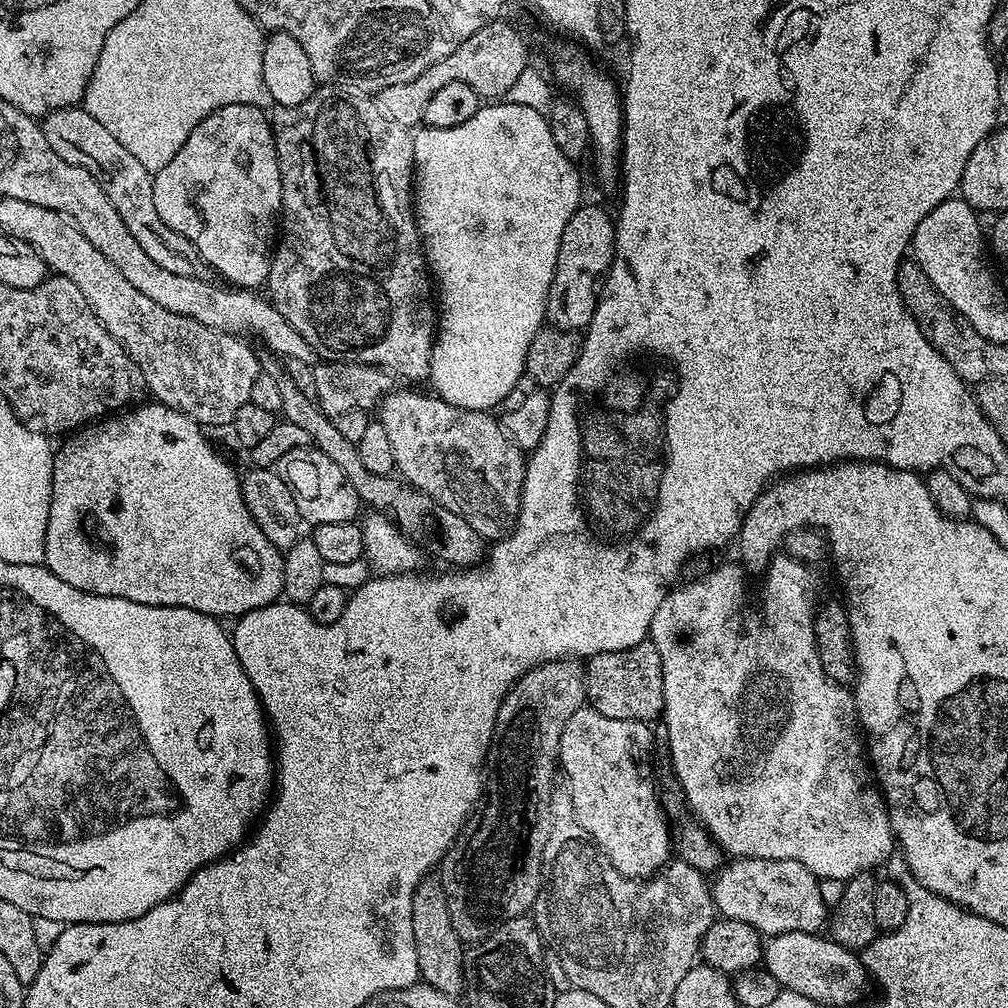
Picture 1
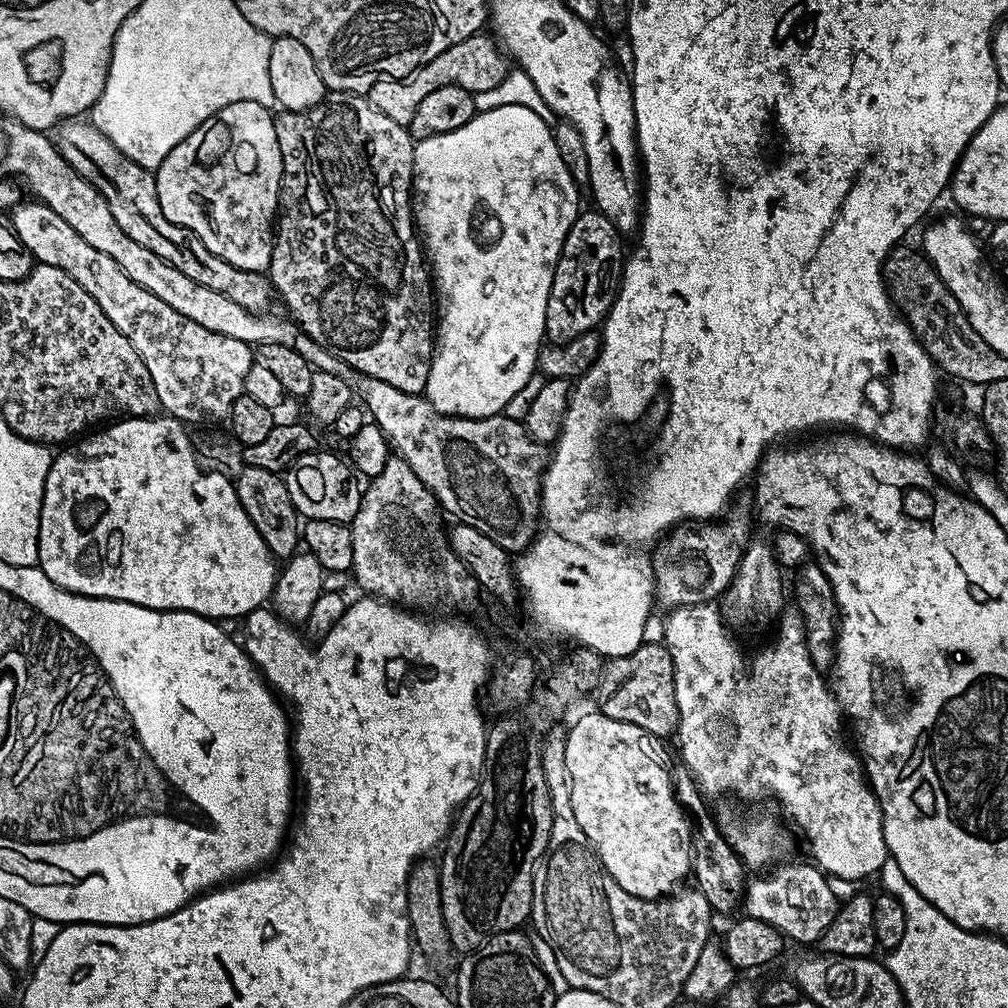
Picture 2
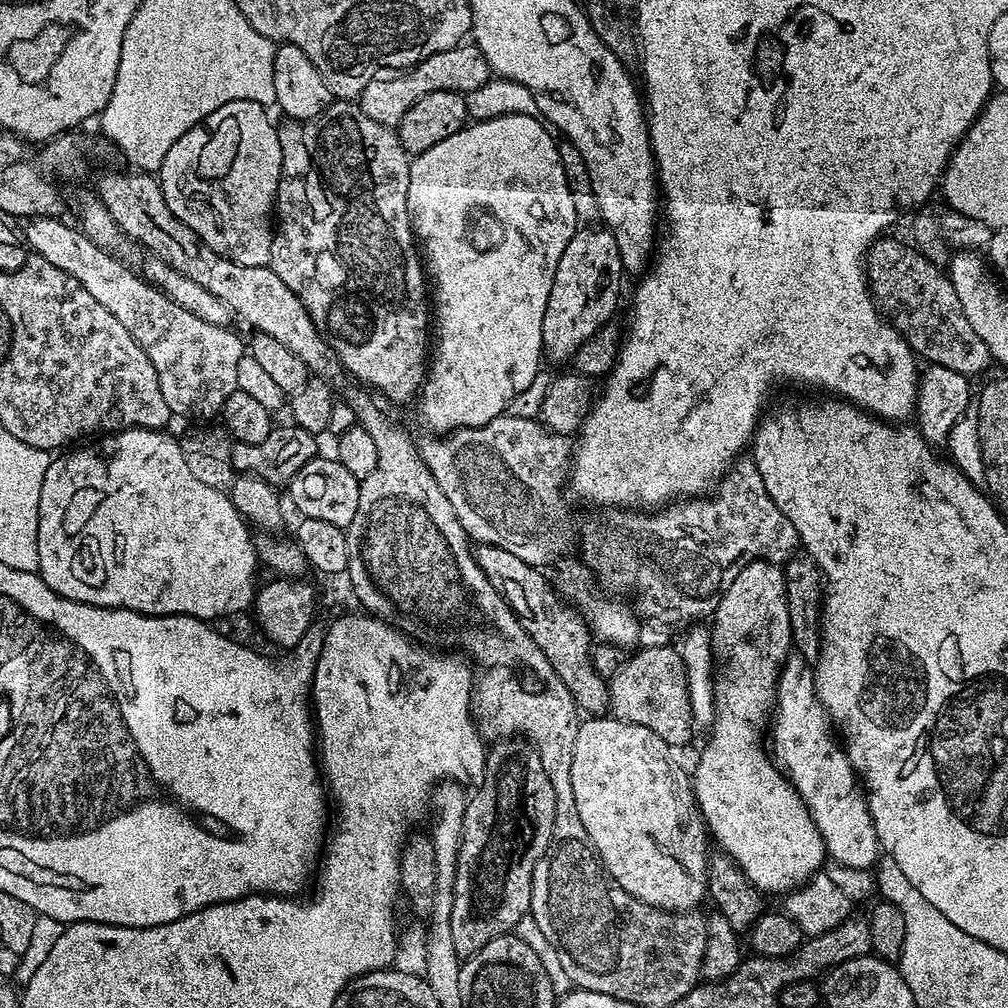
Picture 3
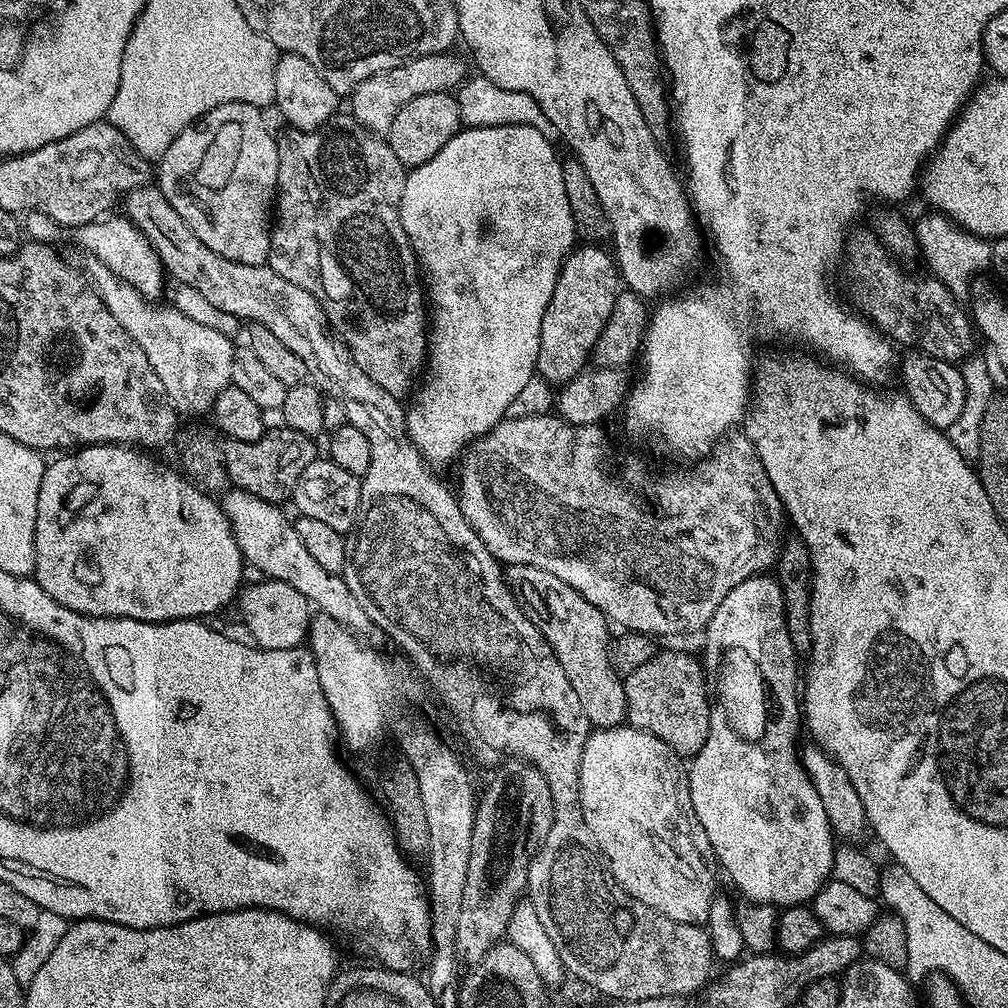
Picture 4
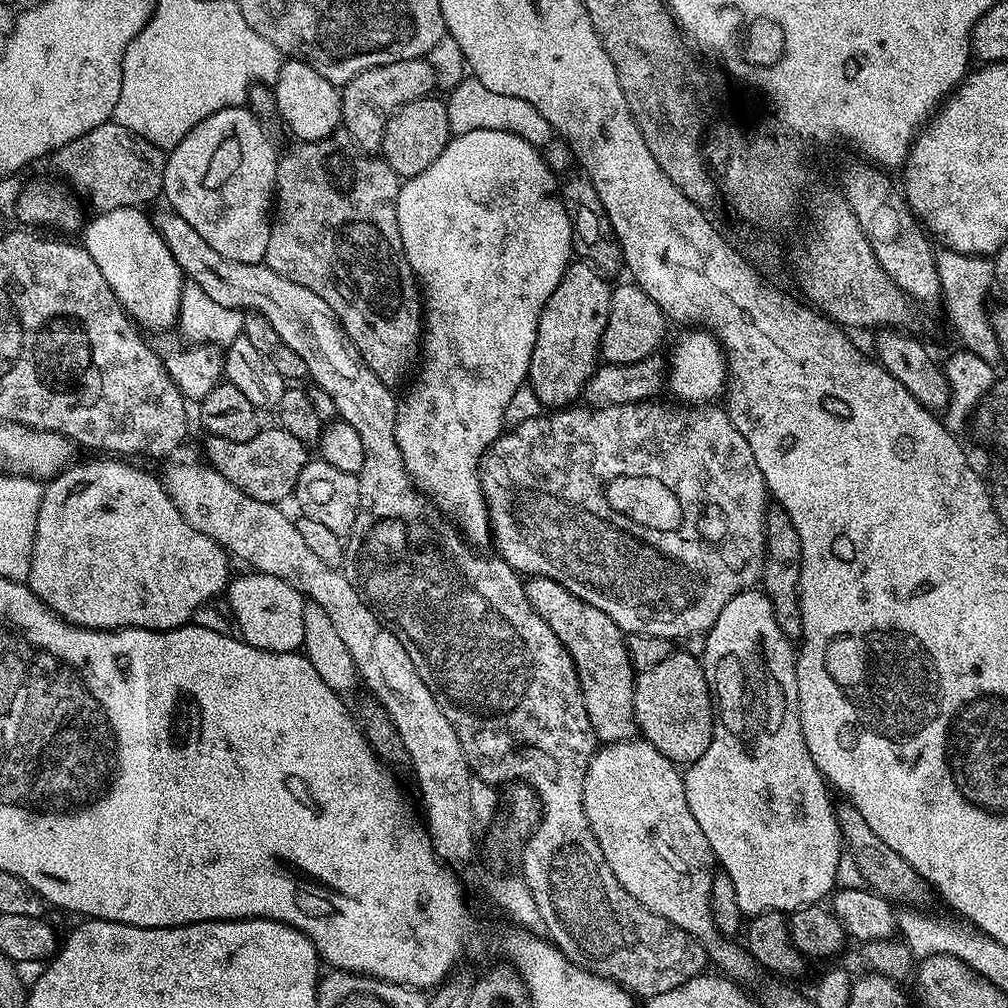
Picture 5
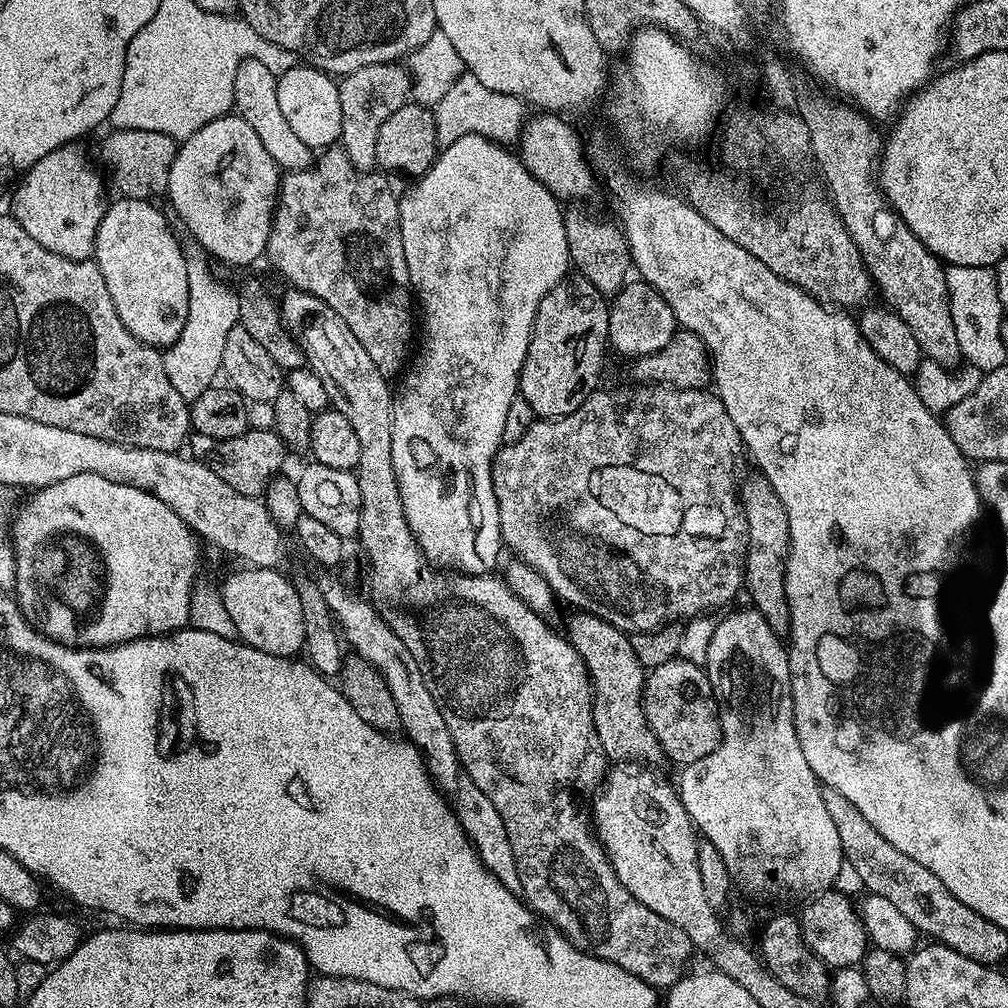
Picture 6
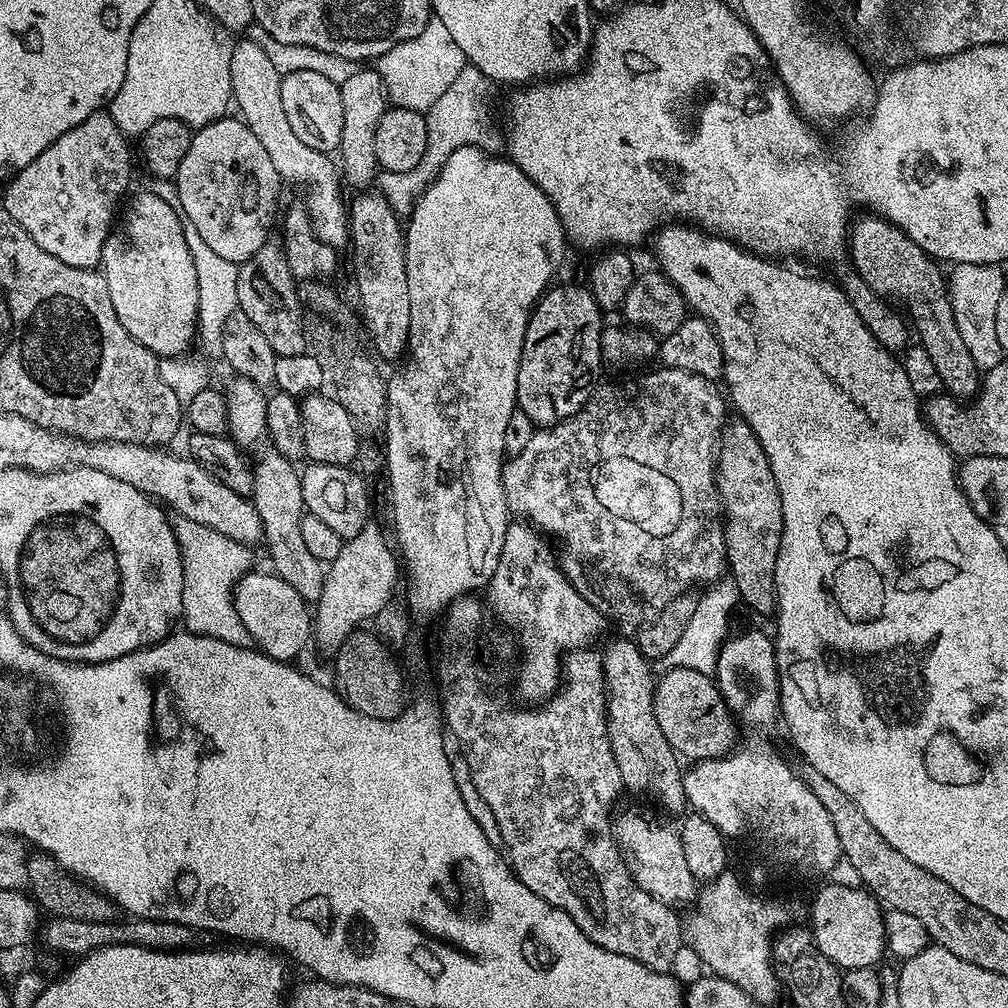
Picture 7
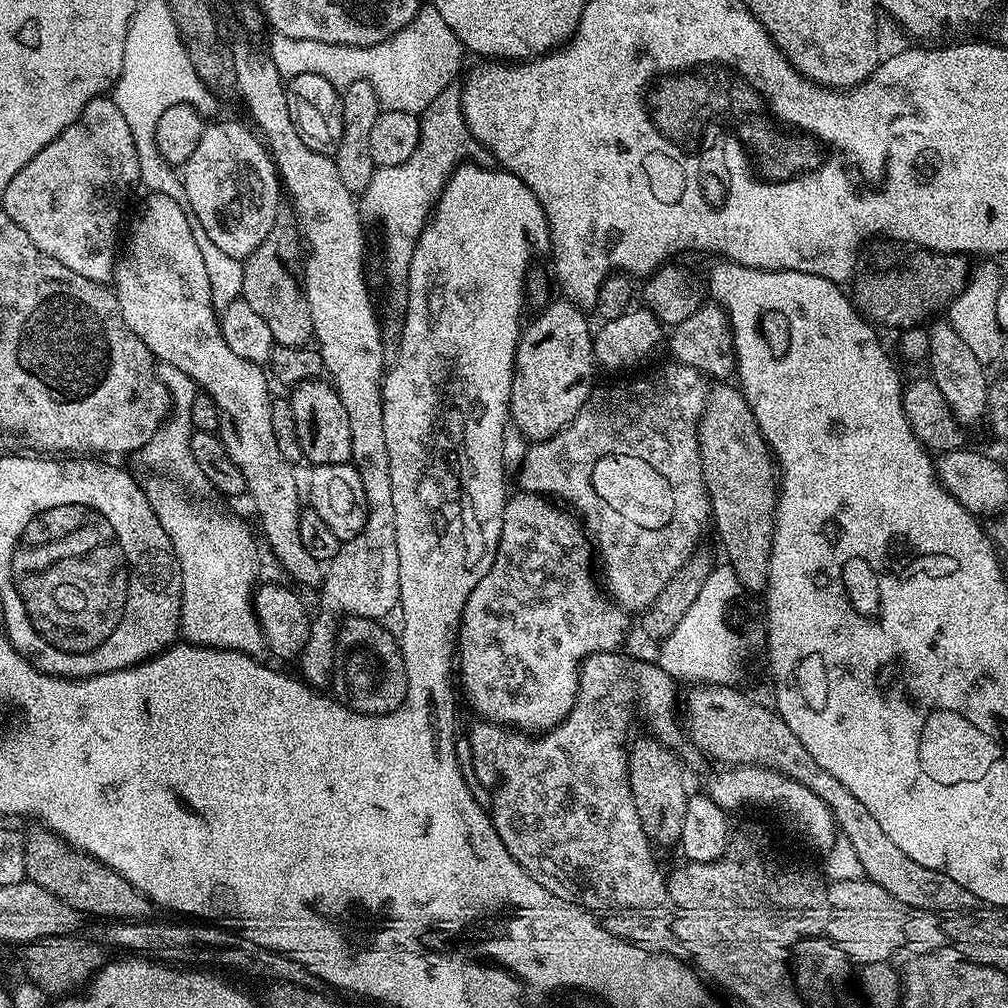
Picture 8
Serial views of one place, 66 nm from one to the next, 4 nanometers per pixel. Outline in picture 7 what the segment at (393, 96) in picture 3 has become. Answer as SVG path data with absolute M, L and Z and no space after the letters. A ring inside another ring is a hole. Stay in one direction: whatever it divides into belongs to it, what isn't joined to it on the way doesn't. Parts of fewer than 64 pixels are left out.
M364 66L354 70L350 78L339 84L342 94L342 142L338 149L338 167L345 185L356 190L368 190L373 187L378 176L378 165L374 154L374 130L378 130L378 122L382 114L390 107L388 92L384 88L382 78L371 67Z

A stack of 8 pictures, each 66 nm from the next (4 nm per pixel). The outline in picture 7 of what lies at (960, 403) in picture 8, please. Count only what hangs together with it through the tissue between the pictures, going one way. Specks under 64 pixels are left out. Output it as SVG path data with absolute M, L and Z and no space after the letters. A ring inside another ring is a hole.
M864 214L850 228L850 260L852 256L857 274L864 279L863 287L882 298L889 296L897 300L892 301L897 305L904 304L903 311L914 329L915 339L930 354L943 391L957 398L971 398L980 391L982 371L966 350L965 340L958 331L951 309L949 285L945 273L940 273L941 265L916 244L919 243L901 228L875 214Z

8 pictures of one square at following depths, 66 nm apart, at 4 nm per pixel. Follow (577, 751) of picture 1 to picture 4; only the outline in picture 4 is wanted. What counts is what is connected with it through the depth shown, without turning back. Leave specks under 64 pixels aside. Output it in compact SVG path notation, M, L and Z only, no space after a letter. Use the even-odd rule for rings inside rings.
M631 726L597 728L589 731L588 741L582 750L582 762L580 763L580 809L584 815L586 826L600 850L601 857L606 861L608 871L612 873L612 877L616 879L616 883L621 888L628 891L638 902L650 906L650 910L665 916L667 920L701 926L707 925L712 898L718 892L716 876L712 873L712 868L717 867L716 856L712 852L710 838L706 838L706 830L702 830L702 822L698 822L698 814L694 814L694 802L690 802L690 786L685 765L682 763L681 757L677 756L671 748L666 747L662 738L658 738L652 732Z

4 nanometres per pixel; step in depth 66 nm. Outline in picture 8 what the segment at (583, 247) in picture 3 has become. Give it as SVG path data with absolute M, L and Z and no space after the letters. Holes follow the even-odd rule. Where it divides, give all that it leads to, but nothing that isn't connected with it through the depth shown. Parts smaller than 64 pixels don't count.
M567 298L543 305L532 321L523 325L516 344L516 370L508 414L519 435L528 442L558 434L582 410L591 394L598 365L593 348L594 328L588 325L585 309Z

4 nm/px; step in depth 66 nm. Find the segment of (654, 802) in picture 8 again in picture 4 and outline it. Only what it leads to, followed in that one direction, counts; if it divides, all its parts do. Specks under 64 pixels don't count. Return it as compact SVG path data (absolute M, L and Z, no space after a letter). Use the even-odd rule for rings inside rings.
M510 564L503 569L503 573L508 589L514 594L516 605L526 614L526 618L530 618L530 622L534 622L534 626L544 635L544 641L558 658L562 670L566 670L566 678L570 678L570 686L574 686L574 694L578 694L582 714L586 714L589 725L593 729L621 727L625 723L628 711L624 681L612 662L610 637L608 638L608 628L610 629L608 617L568 583L548 573L547 570L538 570L538 566Z

